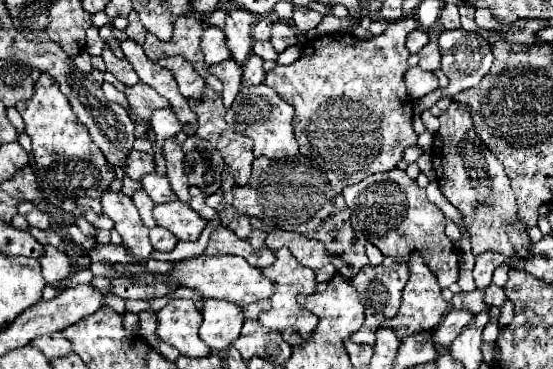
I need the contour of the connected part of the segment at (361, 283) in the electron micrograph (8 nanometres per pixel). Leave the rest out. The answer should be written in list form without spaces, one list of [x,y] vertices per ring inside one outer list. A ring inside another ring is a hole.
[[[384,259],[378,267],[366,265],[366,269],[360,269],[360,273],[352,279],[352,283],[358,289],[358,293],[362,295],[362,303],[366,307],[366,319],[364,319],[364,325],[352,335],[352,341],[354,343],[374,345],[374,341],[376,341],[374,333],[380,327],[380,323],[384,319],[388,319],[390,315],[396,315],[398,313],[400,297],[402,297],[402,289],[406,285],[406,281],[408,281],[408,265],[404,261]]]

